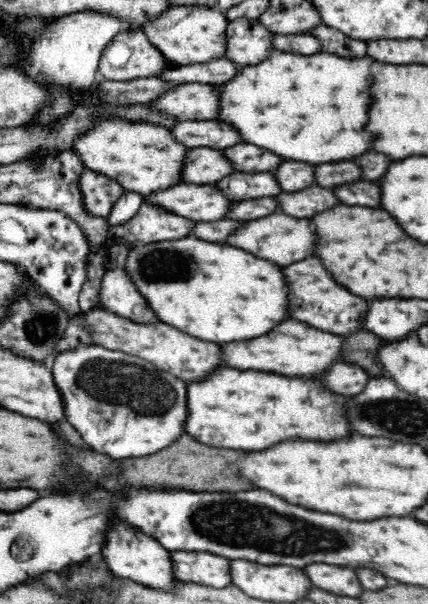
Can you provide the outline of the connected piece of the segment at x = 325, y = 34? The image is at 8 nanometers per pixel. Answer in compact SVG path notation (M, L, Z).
M320 24L310 34L320 40L322 52L338 54L342 58L362 58L362 56L368 56L368 44L364 40L350 38L342 30L334 30L332 26Z

